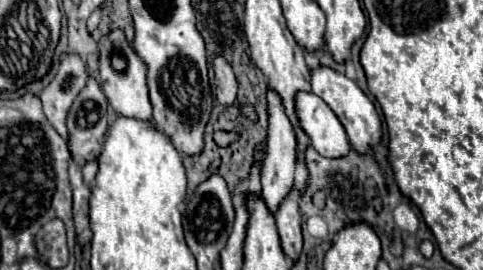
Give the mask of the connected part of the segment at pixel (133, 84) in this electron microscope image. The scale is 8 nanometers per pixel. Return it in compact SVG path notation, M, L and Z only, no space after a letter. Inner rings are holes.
M113 30L107 34L107 38L99 44L99 74L101 74L101 86L105 90L105 96L109 100L109 106L117 112L117 116L125 118L137 118L151 122L151 102L147 94L147 82L145 82L145 64L143 60L133 52L129 42L125 40L121 30Z

